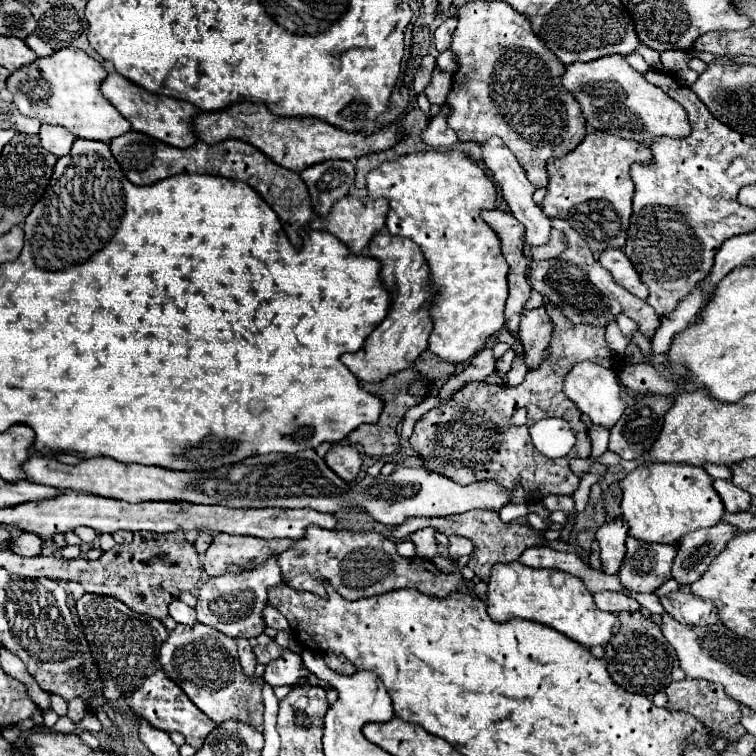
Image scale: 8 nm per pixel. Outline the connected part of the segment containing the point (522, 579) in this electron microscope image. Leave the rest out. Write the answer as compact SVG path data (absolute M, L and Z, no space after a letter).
M512 561L506 565L514 569L514 573L518 575L518 581L512 589L500 589L496 583L496 569L494 569L488 581L488 593L486 593L488 615L492 621L496 623L504 623L510 619L536 621L564 633L566 637L570 637L572 641L584 647L606 645L610 637L618 631L620 627L618 617L614 613L600 611L594 605L592 593L584 587L582 579L557 569L526 567L518 561Z

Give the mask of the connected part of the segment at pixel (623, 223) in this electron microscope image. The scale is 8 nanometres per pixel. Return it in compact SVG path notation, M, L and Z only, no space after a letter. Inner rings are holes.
M606 133L586 135L574 151L548 161L546 169L550 181L548 193L542 201L544 215L548 219L568 221L592 251L602 253L606 249L622 249L626 243L634 195L634 183L628 173L630 163L648 163L650 159L652 153L644 143Z

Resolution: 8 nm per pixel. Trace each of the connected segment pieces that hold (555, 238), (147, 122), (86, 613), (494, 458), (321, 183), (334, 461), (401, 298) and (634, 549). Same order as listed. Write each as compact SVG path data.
M552 229L550 241L546 245L540 245L540 247L530 247L528 253L532 259L552 259L552 257L560 255L560 251L564 251L564 245L566 245L564 233Z
M116 71L106 75L106 79L100 85L100 91L130 121L134 131L150 135L154 139L160 139L160 141L164 141L172 147L180 147L180 149L196 143L196 137L192 135L192 119L194 119L194 115L200 113L200 109L196 109L192 103L154 95L154 93L146 91L144 87L138 87L136 83L128 81L126 77L122 77Z
M86 593L82 599L78 599L76 611L98 667L102 697L106 703L120 713L132 711L136 717L146 719L152 727L166 733L182 733L186 743L198 751L216 725L160 667L160 645L168 639L168 631L162 621L140 615L112 597L100 597L92 593Z
M548 305L546 311L554 321L554 335L552 335L552 341L548 345L550 353L544 357L544 361L538 367L534 367L526 373L526 379L518 387L490 385L490 383L468 383L466 387L462 387L454 395L454 405L444 405L444 407L432 409L432 411L424 413L422 419L414 425L410 445L412 445L414 451L418 451L418 457L424 461L426 471L446 475L448 479L452 479L458 485L470 485L474 481L496 481L498 485L502 485L508 491L514 491L520 485L526 491L528 499L534 501L534 503L542 503L540 499L544 499L548 495L572 495L578 489L580 477L576 477L570 471L568 461L566 461L566 467L562 467L554 459L548 459L546 455L536 451L534 445L532 445L528 429L520 429L520 427L512 425L512 415L520 407L526 407L528 409L528 425L534 425L536 421L540 421L544 417L562 417L564 421L570 423L572 431L576 435L576 445L572 447L572 451L568 453L566 459L572 459L572 457L586 459L586 457L590 457L590 437L588 437L586 425L580 421L582 413L562 393L562 383L564 383L564 375L570 371L570 367L576 361L588 359L588 355L608 355L608 365L610 365L610 351L608 351L606 341L604 341L604 329L588 327L588 325L572 327L572 323L568 323L568 319L564 319L564 315L558 307Z
M330 159L316 163L300 173L308 185L314 211L318 215L328 215L332 205L348 195L348 189L354 185L356 169L350 161Z
M332 445L330 451L326 453L326 463L328 467L340 475L344 481L352 481L360 473L360 453L352 445Z
M382 231L370 241L368 255L380 261L380 277L390 293L390 311L386 319L368 335L362 349L356 353L344 353L340 361L360 381L378 383L384 381L388 375L414 367L416 359L428 349L428 335L432 331L428 299L432 291L428 281L428 263L422 251L412 241L392 237L386 231Z
M634 537L626 539L626 557L618 571L622 587L630 593L654 593L672 577L674 545L644 543Z

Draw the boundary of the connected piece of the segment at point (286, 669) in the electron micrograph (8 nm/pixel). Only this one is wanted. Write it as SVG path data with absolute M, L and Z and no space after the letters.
M284 651L280 659L272 661L266 665L266 671L264 671L264 681L272 687L278 687L278 685L296 685L296 681L300 677L306 677L310 671L304 667L300 655L292 653L292 651Z

